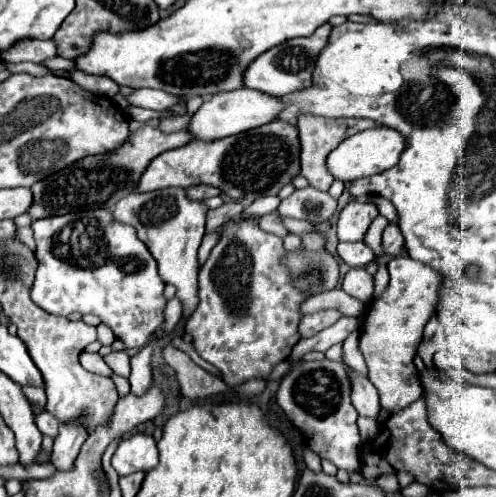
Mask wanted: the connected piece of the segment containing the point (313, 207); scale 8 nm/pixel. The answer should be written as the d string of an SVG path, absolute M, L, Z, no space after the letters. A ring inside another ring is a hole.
M308 186L302 190L294 190L288 198L284 198L278 206L278 212L282 216L308 220L310 224L318 226L334 216L336 200L328 192Z

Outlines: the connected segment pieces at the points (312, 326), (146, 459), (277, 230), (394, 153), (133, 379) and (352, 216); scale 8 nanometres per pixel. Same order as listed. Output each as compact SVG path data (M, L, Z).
M320 310L320 312L308 314L300 322L300 334L302 334L302 338L310 338L310 336L318 334L320 330L332 326L340 318L342 318L342 312L340 310Z
M138 432L128 438L122 438L114 456L112 466L120 476L128 476L132 472L148 472L158 464L158 448L156 440L148 432Z
M274 212L274 214L266 214L266 216L262 216L262 218L258 220L258 226L260 226L264 232L276 234L276 236L280 236L280 238L286 238L286 236L288 236L288 230L280 224L276 212Z
M382 126L382 128L376 128L376 130L366 130L366 132L354 134L348 140L344 140L338 148L334 148L328 154L326 166L328 166L328 172L336 180L340 180L344 184L350 184L358 178L374 176L374 174L380 174L380 172L396 166L402 150L404 150L404 138L396 130Z
M160 338L148 342L136 356L130 358L130 384L132 384L132 392L134 394L144 394L150 386L150 376L152 376L152 368L150 368L150 362L152 362L152 350L156 346Z
M352 200L346 204L338 216L338 240L340 242L358 242L364 238L368 226L378 216L378 208L368 202Z

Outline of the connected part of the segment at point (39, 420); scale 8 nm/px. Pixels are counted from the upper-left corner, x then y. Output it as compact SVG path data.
M46 410L36 414L36 426L42 430L42 434L48 434L54 438L58 434L58 424L60 422L56 418L52 418L52 414L48 414Z

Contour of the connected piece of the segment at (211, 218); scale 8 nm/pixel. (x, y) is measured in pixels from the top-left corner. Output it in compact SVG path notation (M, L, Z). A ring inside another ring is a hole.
M232 200L232 202L226 202L222 204L220 208L216 210L208 210L208 222L206 222L206 232L212 232L216 230L218 226L226 224L230 218L236 218L240 216L240 212L244 210L244 204L238 202L238 200Z

